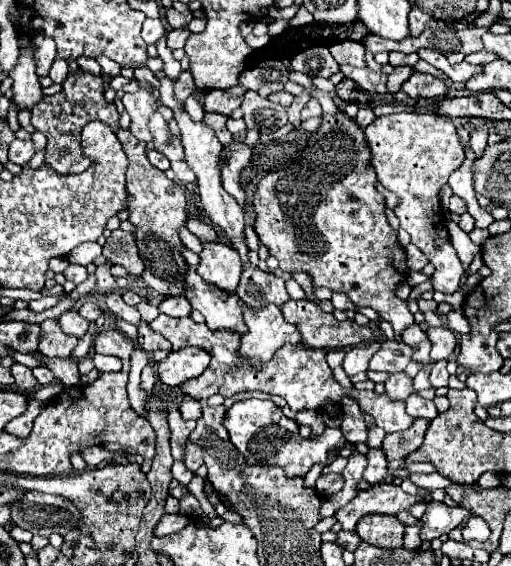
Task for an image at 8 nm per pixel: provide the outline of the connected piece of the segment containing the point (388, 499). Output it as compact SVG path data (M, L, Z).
M382 481L378 485L370 485L366 491L360 491L350 503L340 507L336 511L336 519L342 525L342 529L354 531L358 519L362 519L364 515L396 515L400 509L408 509L420 501L422 499L418 495L408 495L398 485Z

